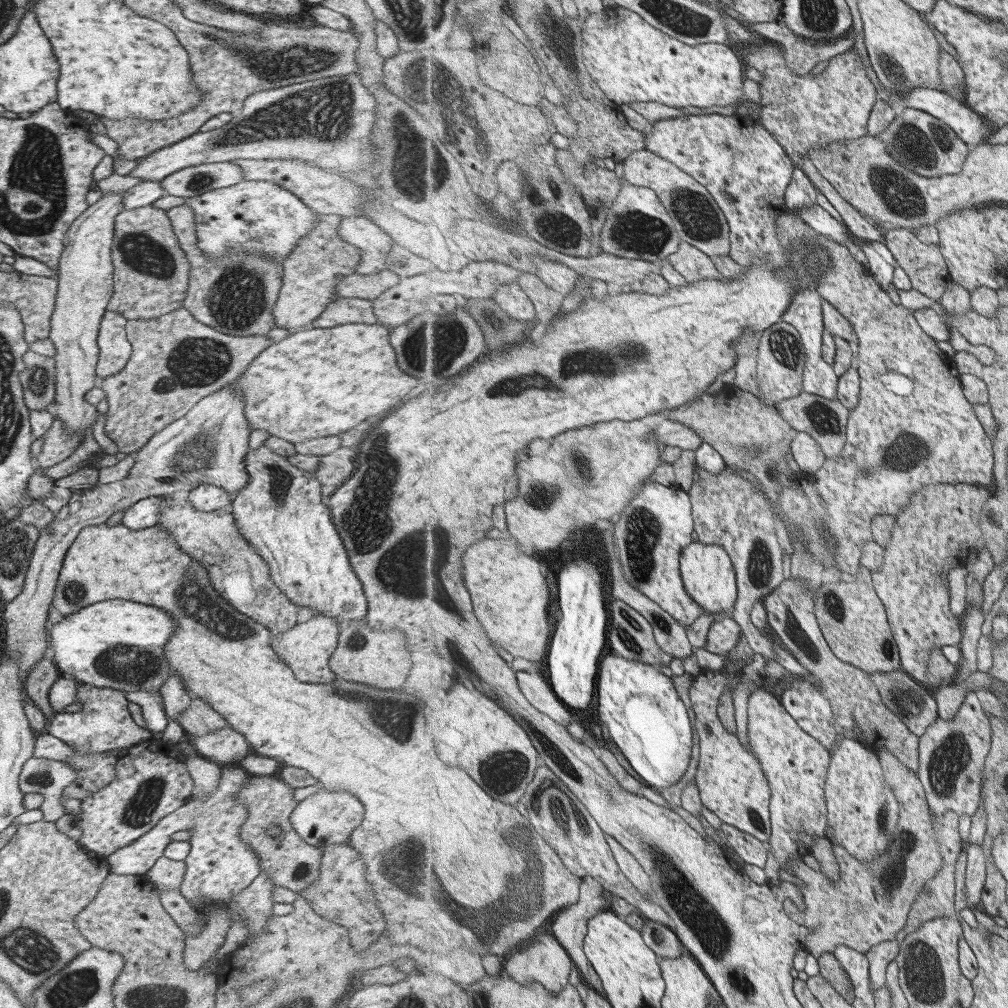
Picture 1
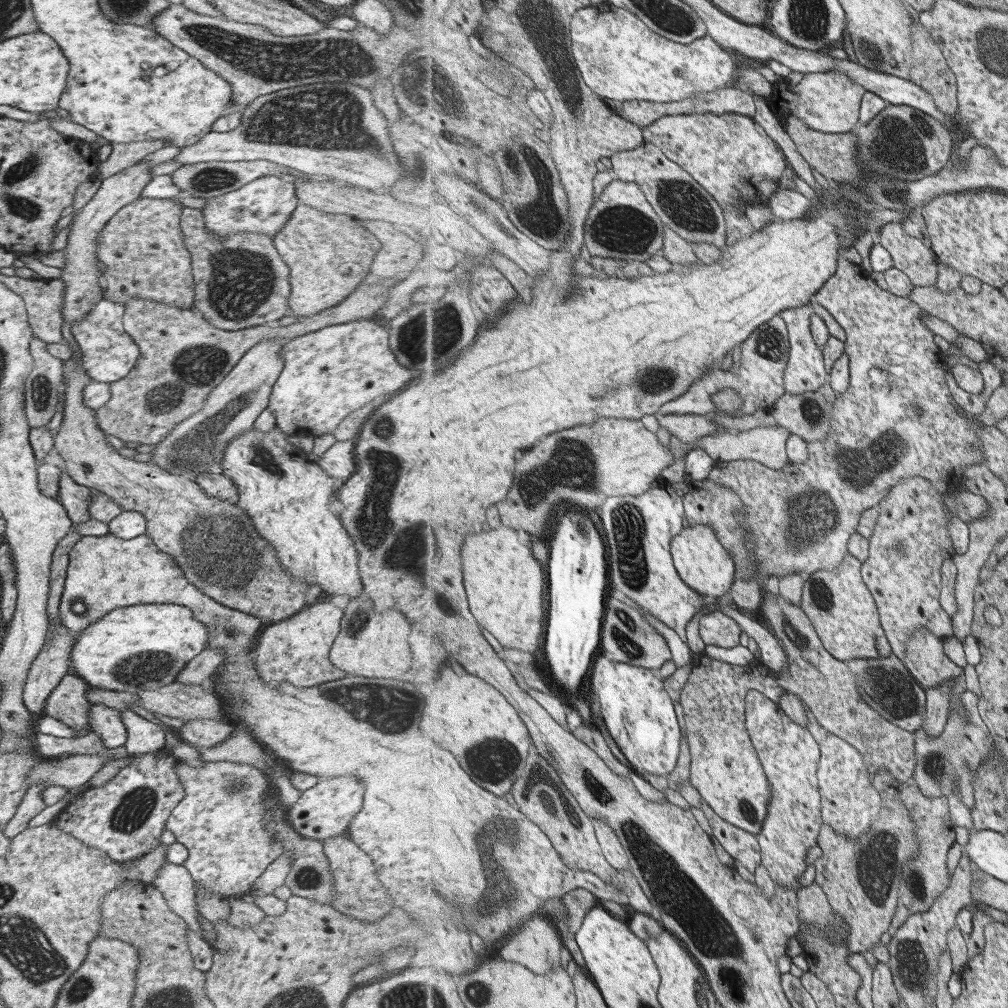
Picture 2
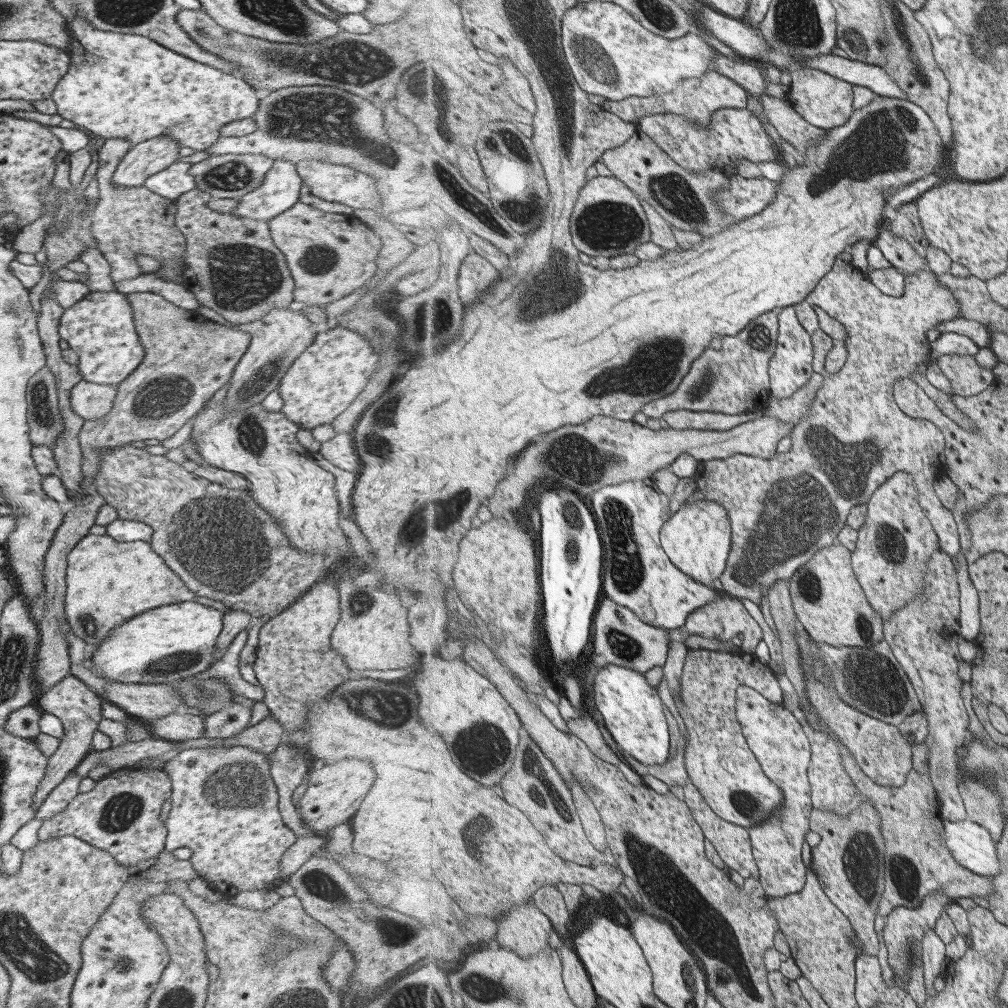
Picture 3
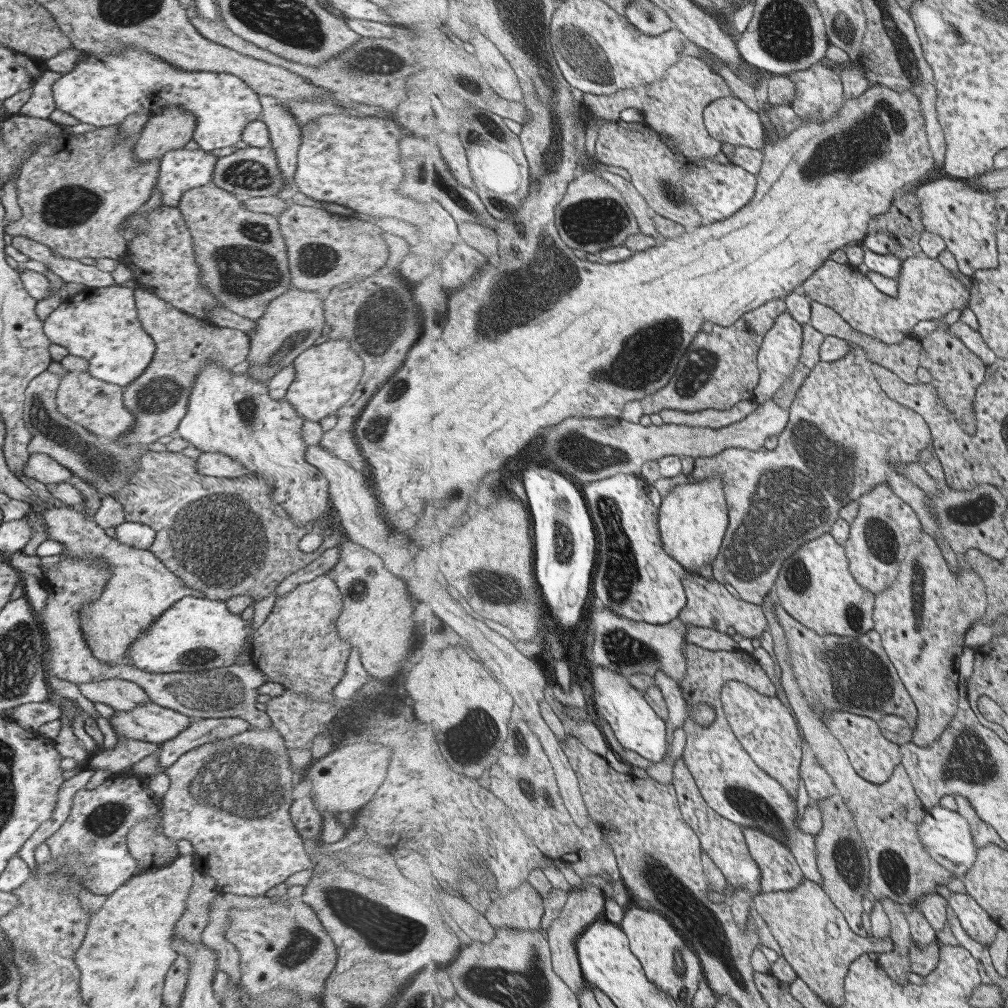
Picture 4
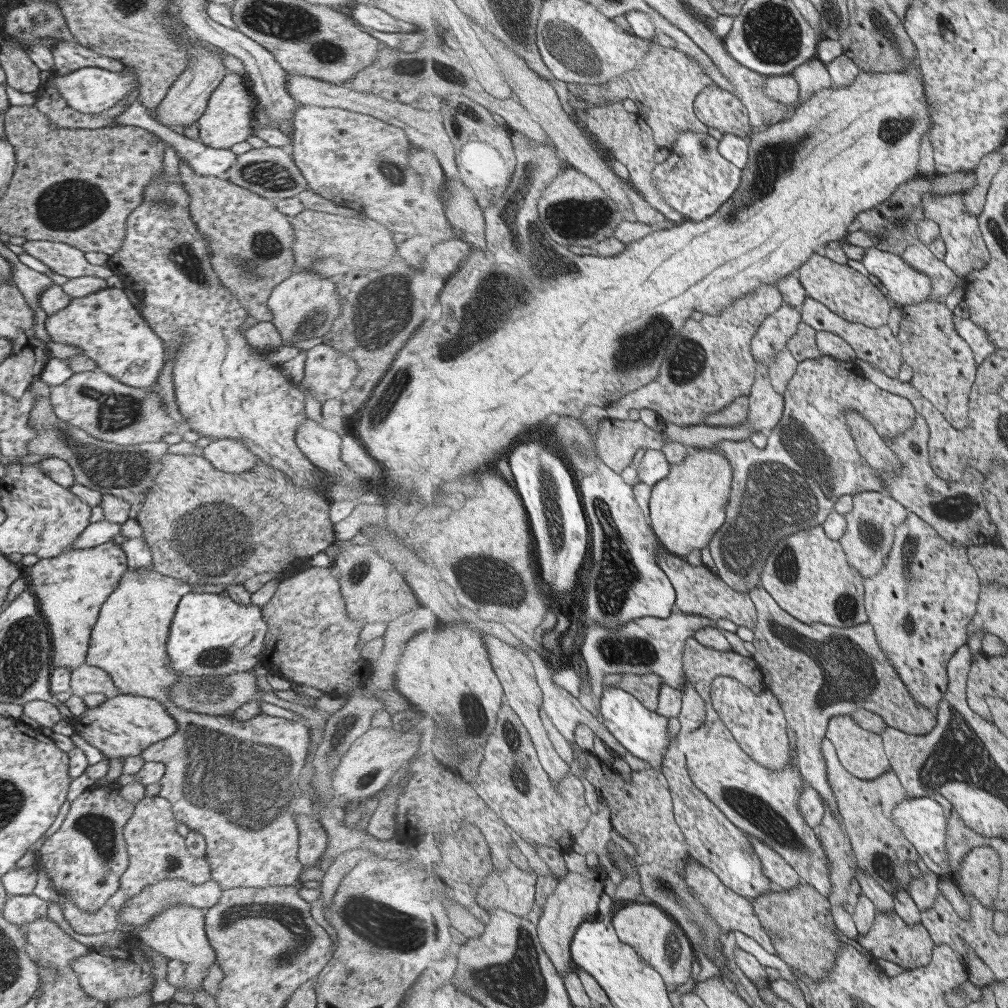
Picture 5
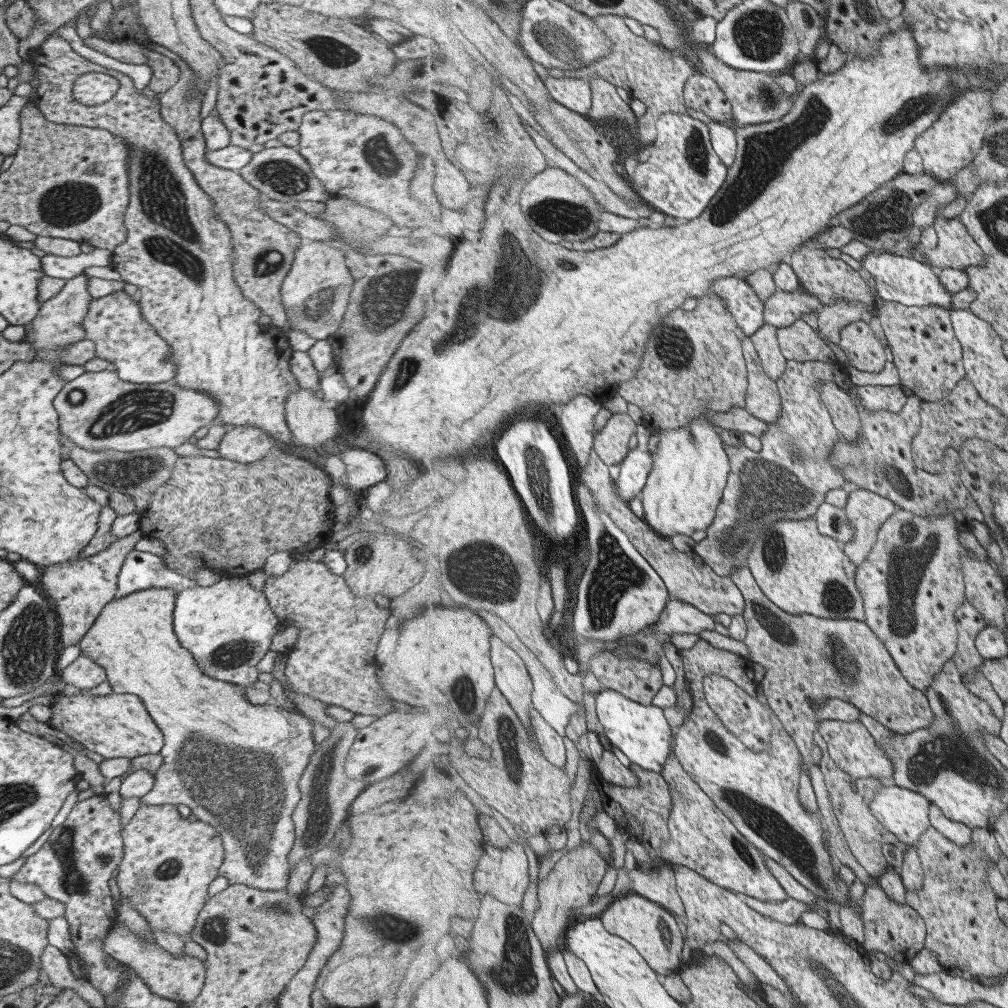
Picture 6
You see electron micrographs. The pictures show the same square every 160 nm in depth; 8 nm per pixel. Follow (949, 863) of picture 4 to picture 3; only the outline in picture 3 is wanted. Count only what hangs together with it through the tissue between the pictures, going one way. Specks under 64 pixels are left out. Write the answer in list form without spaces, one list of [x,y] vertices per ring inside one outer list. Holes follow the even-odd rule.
[[[944,820],[943,840],[948,852],[965,868],[983,876],[1001,874],[998,843],[992,832],[971,820]]]

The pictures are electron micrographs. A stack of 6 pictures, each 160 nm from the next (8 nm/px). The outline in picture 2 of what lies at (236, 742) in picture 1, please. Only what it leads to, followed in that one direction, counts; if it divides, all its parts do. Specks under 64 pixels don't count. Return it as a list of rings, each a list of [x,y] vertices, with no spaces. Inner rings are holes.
[[[195,719],[179,727],[179,738],[188,745],[211,748],[232,734],[233,725],[217,720]]]

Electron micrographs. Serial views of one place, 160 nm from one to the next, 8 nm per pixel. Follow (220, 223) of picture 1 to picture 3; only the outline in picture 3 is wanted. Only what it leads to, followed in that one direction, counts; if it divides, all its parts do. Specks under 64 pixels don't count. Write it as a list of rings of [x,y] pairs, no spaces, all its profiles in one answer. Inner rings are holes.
[[[285,159],[272,160],[261,186],[239,198],[230,214],[268,222],[295,205],[301,189],[302,182],[296,174],[295,164]]]

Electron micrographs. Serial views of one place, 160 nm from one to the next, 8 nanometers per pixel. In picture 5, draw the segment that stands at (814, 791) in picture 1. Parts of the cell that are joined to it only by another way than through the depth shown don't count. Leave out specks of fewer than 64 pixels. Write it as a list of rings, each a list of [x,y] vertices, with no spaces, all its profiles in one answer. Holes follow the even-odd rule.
[[[727,676],[718,677],[711,686],[714,713],[720,716],[720,720],[730,729],[737,742],[745,748],[745,752],[749,752],[749,755],[759,762],[769,762],[767,768],[771,770],[783,770],[790,764],[788,721],[780,701],[771,690],[760,695],[739,680]],[[749,835],[749,837],[753,848],[756,848],[756,853],[762,860],[764,872],[775,884],[785,890],[791,890],[804,882],[797,869],[788,860],[785,860],[780,852],[756,836]]]

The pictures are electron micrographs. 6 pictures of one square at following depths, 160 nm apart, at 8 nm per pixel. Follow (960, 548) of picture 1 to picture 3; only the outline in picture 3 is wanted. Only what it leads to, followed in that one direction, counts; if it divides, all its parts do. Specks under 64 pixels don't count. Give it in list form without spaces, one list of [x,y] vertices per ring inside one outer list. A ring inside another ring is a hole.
[[[899,472],[893,475],[873,494],[867,506],[867,520],[859,530],[857,548],[852,552],[852,565],[871,606],[885,621],[891,618],[896,610],[905,608],[920,594],[924,594],[927,587],[925,571],[931,557],[941,550],[941,541],[928,513],[921,506],[919,488],[912,474]]]

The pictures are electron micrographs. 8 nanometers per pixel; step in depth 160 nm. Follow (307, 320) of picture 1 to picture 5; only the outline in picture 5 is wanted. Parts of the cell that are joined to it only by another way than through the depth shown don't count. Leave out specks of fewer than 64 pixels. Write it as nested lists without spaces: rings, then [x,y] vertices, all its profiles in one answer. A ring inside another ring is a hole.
[[[303,209],[290,218],[290,226],[295,236],[292,242],[293,272],[310,270],[325,278],[338,279],[345,272],[356,269],[369,271],[385,266],[394,255],[395,248],[405,249],[403,242],[399,242],[397,246],[393,244],[391,230],[368,217],[365,220],[357,220]]]

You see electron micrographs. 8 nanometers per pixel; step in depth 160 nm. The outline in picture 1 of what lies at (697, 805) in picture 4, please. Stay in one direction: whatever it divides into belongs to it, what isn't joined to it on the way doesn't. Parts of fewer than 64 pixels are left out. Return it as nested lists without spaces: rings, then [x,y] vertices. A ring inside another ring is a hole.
[[[722,822],[722,832],[725,834],[727,846],[734,850],[745,863],[765,868],[770,851],[766,843],[726,822]]]

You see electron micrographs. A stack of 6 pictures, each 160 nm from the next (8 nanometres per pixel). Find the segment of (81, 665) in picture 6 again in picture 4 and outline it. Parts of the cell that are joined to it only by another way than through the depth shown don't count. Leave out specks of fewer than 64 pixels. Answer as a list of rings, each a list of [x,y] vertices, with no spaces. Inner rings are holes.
[[[109,678],[77,685],[80,693],[91,703],[100,703],[113,710],[128,712],[141,703],[149,703],[147,693],[133,682]]]

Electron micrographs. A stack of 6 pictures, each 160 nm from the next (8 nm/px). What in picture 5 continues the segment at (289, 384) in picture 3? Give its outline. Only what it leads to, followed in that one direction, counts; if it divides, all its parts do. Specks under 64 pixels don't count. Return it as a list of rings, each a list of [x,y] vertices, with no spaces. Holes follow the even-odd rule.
[[[325,341],[306,352],[303,376],[300,384],[322,405],[330,398],[339,399],[348,390],[357,376],[357,365]]]

